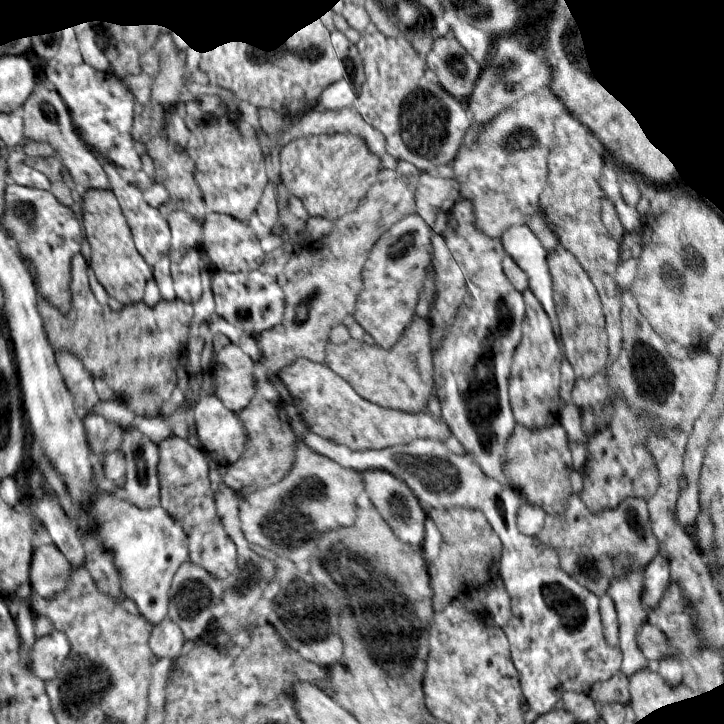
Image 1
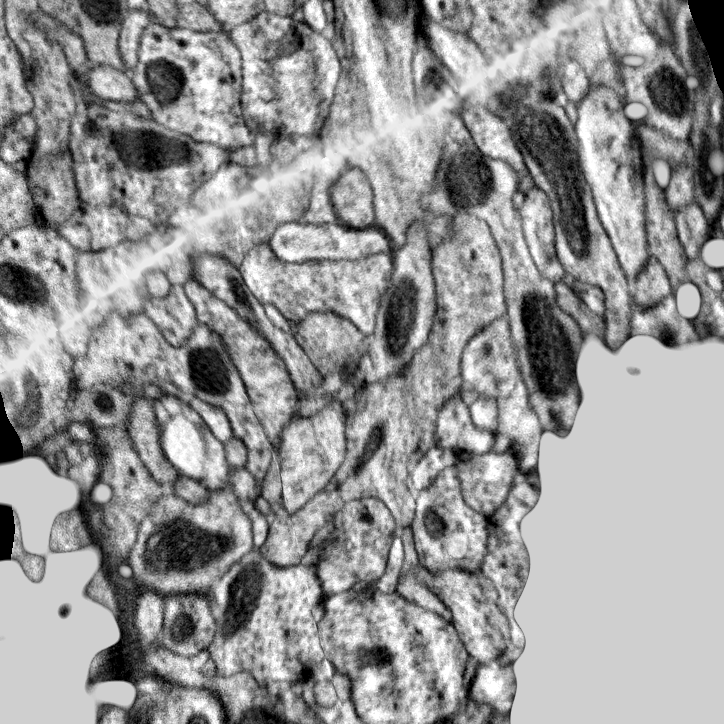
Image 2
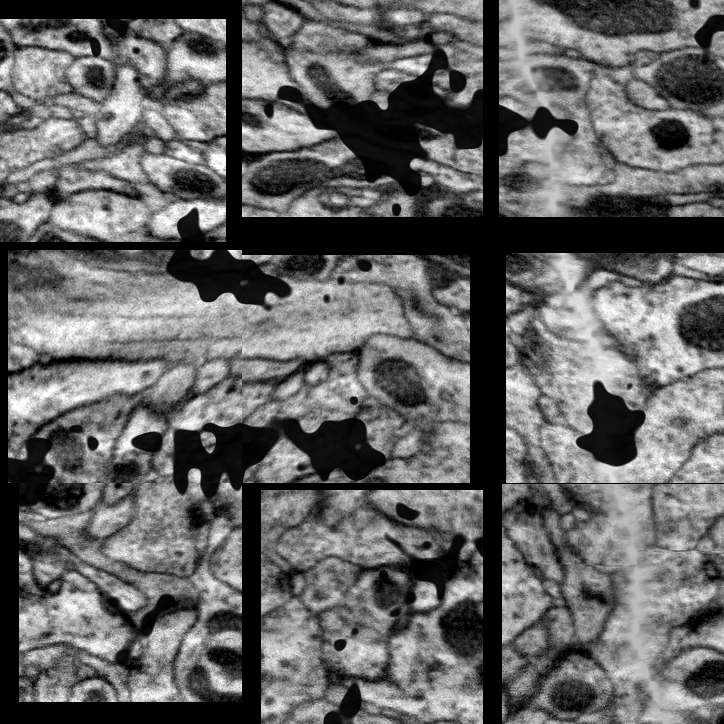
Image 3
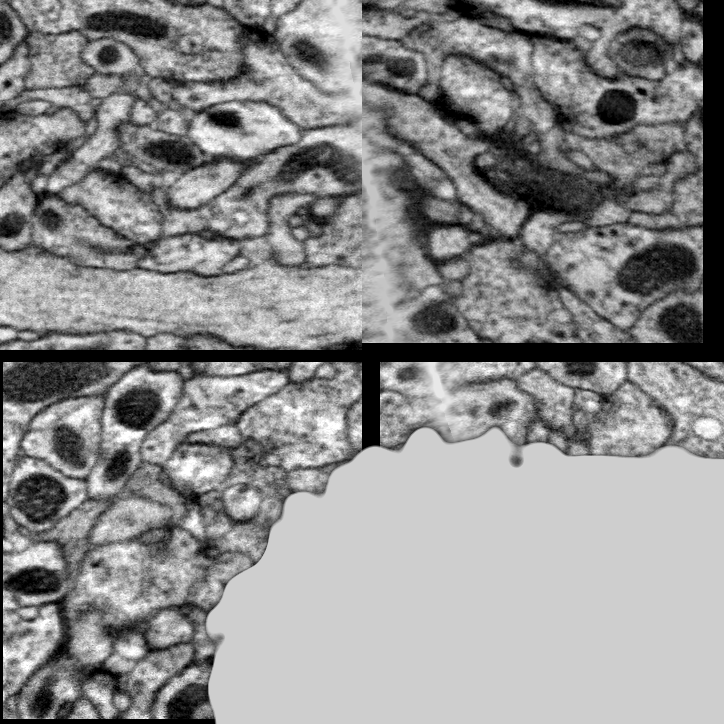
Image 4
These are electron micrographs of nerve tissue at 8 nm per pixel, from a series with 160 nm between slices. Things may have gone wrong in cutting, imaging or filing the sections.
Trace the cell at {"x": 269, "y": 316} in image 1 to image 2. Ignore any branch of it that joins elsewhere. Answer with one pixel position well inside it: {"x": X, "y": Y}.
{"x": 453, "y": 431}

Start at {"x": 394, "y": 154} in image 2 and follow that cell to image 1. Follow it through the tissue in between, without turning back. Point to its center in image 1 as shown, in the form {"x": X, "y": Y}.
{"x": 381, "y": 583}

